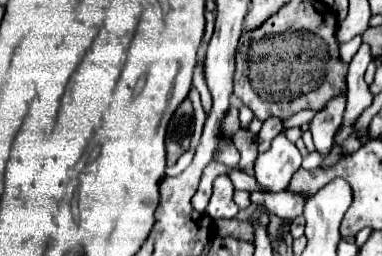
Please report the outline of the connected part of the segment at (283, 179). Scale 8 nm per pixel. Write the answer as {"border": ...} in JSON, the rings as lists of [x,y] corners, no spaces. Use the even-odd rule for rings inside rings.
{"border":[[[285,128],[275,136],[271,148],[255,160],[255,180],[267,192],[281,192],[287,188],[293,172],[301,166],[301,154],[285,136]]]}

